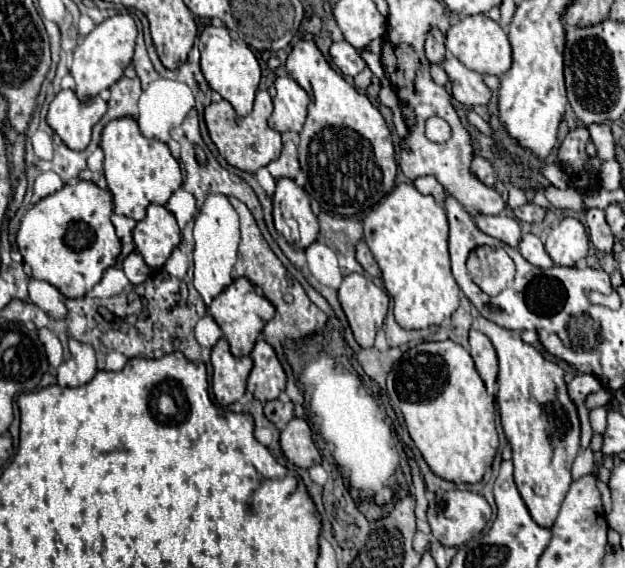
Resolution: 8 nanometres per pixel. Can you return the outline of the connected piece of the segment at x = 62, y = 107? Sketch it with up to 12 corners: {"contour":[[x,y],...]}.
{"contour":[[72,90],[50,102],[46,122],[68,148],[84,150],[104,116],[100,96]]}

